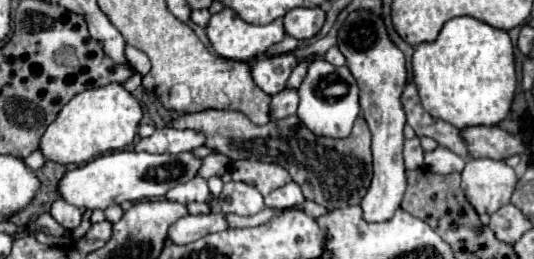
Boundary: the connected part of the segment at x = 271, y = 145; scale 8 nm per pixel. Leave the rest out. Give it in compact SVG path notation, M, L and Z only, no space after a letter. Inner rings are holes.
M202 110L182 114L166 124L176 130L194 130L204 134L204 146L216 154L236 160L260 160L282 166L290 178L302 188L304 198L326 206L328 210L360 204L372 180L370 130L364 118L356 118L348 138L320 138L314 136L298 116L288 116L278 122L270 120L266 126L254 126L242 112L234 110Z

